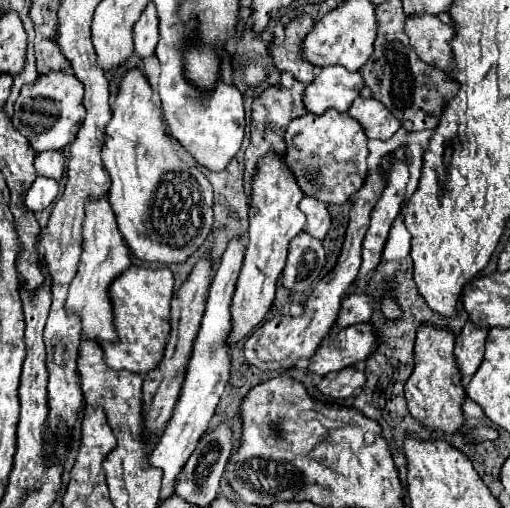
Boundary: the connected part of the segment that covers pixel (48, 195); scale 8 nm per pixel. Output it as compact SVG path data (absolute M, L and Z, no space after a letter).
M36 177L32 187L26 191L24 203L30 211L44 211L58 195L58 183L50 177Z

